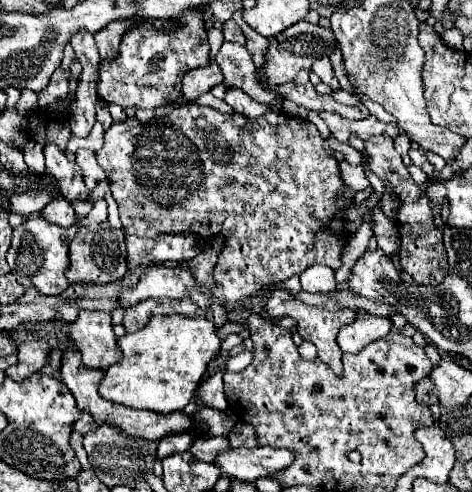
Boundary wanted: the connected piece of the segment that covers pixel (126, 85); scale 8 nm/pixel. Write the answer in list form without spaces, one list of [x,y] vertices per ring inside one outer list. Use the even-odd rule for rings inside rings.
[[[195,10],[185,12],[185,16],[181,16],[181,20],[175,26],[165,28],[163,32],[153,30],[153,26],[135,24],[135,28],[131,28],[125,34],[117,58],[101,62],[99,98],[105,100],[107,104],[121,104],[123,108],[157,108],[157,106],[161,106],[165,102],[173,102],[181,96],[181,80],[189,70],[209,66],[209,64],[211,64],[211,60],[209,60],[209,44],[207,44],[205,24]]]

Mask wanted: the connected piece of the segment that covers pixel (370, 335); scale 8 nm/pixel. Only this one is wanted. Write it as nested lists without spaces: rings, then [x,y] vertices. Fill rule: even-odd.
[[[357,313],[357,320],[345,328],[341,328],[337,342],[343,352],[359,352],[367,344],[383,338],[391,332],[393,322],[388,318],[381,318],[371,314]]]

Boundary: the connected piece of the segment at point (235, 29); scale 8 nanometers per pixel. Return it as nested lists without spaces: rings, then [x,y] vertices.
[[[227,20],[223,24],[223,38],[227,42],[237,42],[237,44],[245,44],[245,36],[241,32],[241,28],[235,24],[235,20]]]

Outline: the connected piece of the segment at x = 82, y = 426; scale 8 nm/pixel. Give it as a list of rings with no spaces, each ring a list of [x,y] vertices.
[[[83,412],[83,414],[81,414],[81,418],[75,422],[75,430],[77,430],[77,432],[81,432],[81,434],[91,432],[93,428],[97,428],[97,424],[95,424],[95,420],[93,420],[87,412]]]

